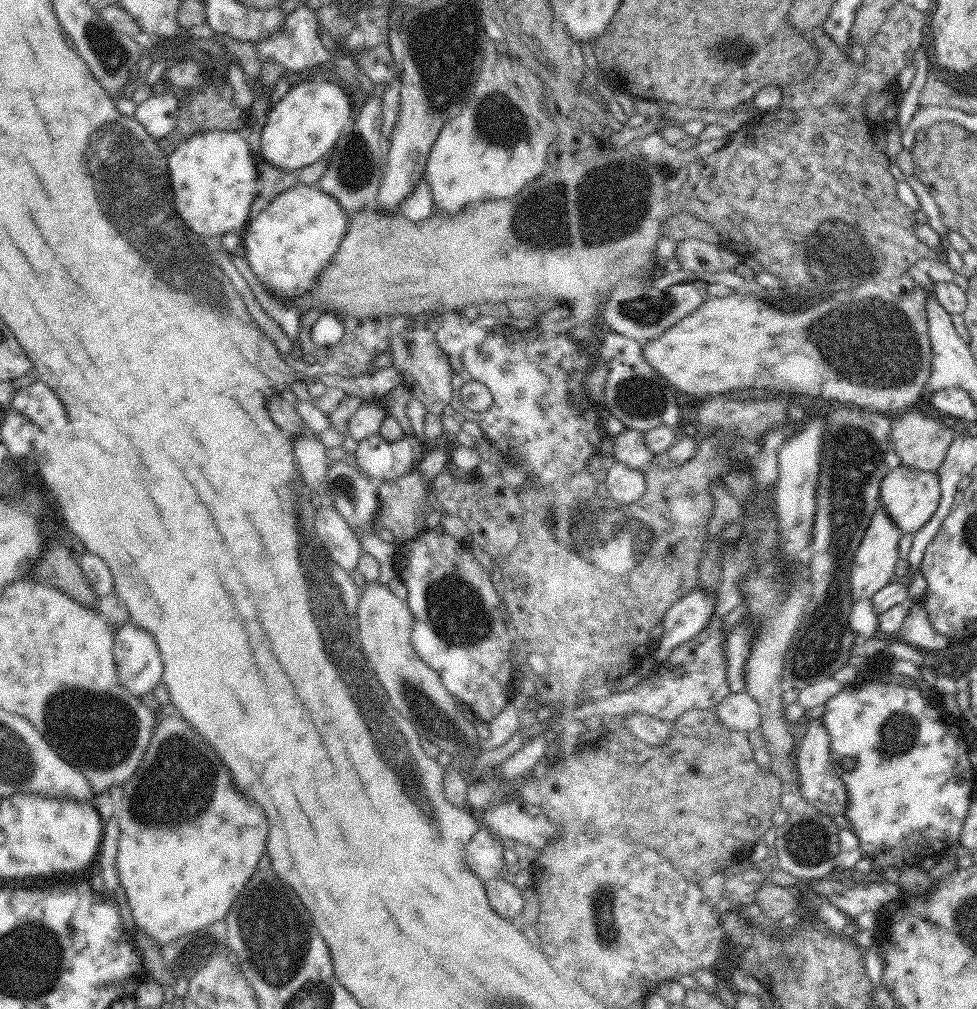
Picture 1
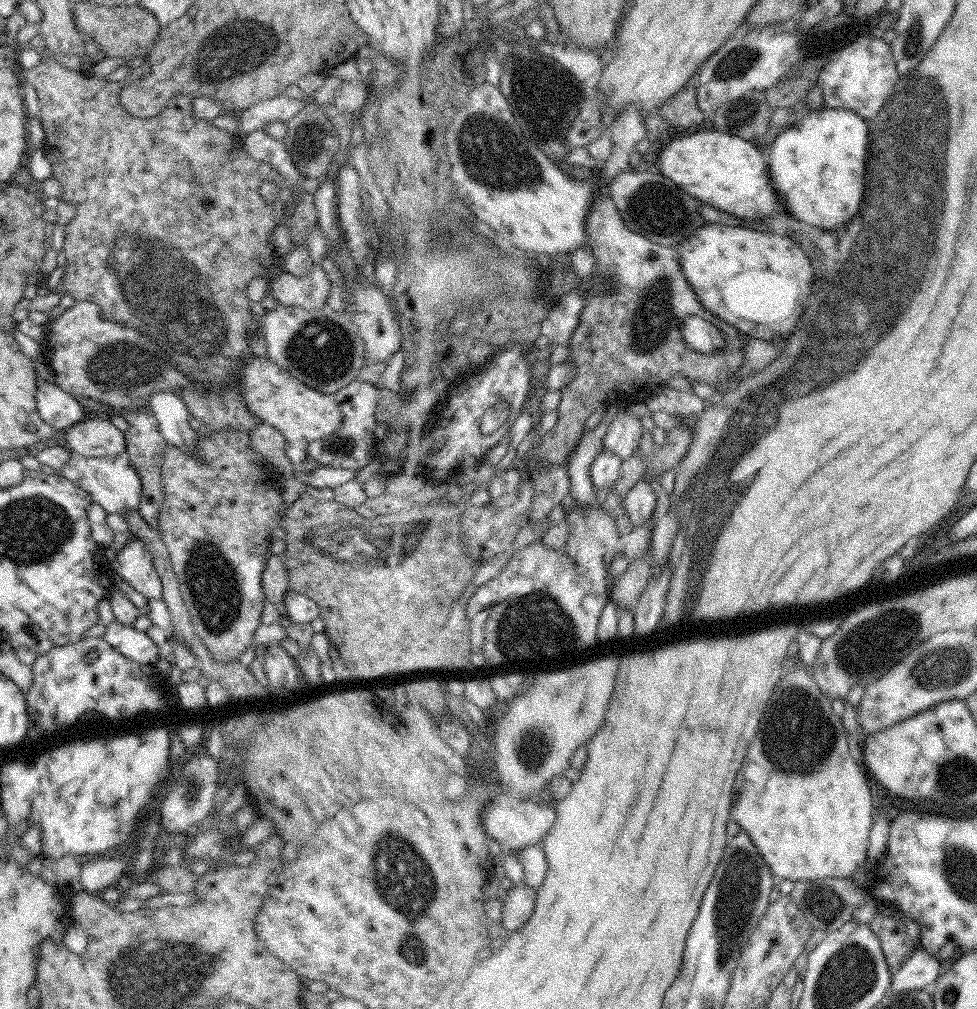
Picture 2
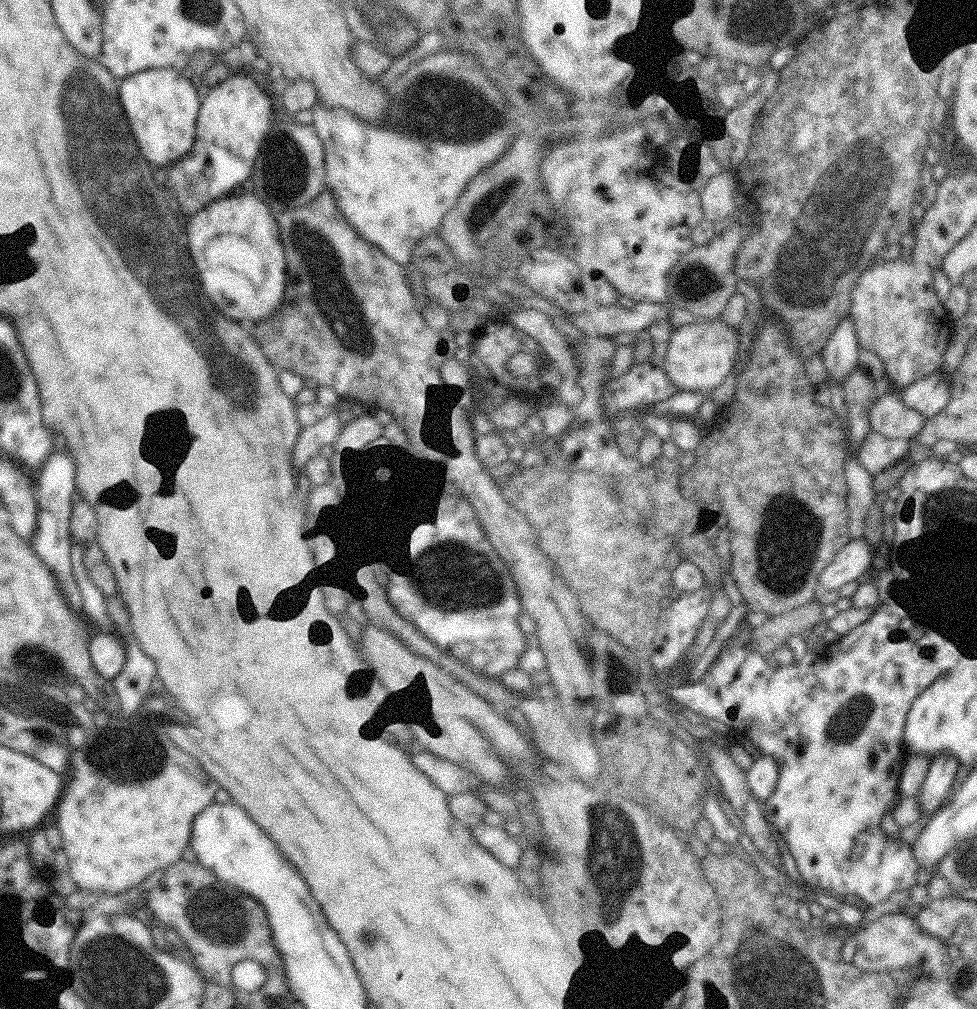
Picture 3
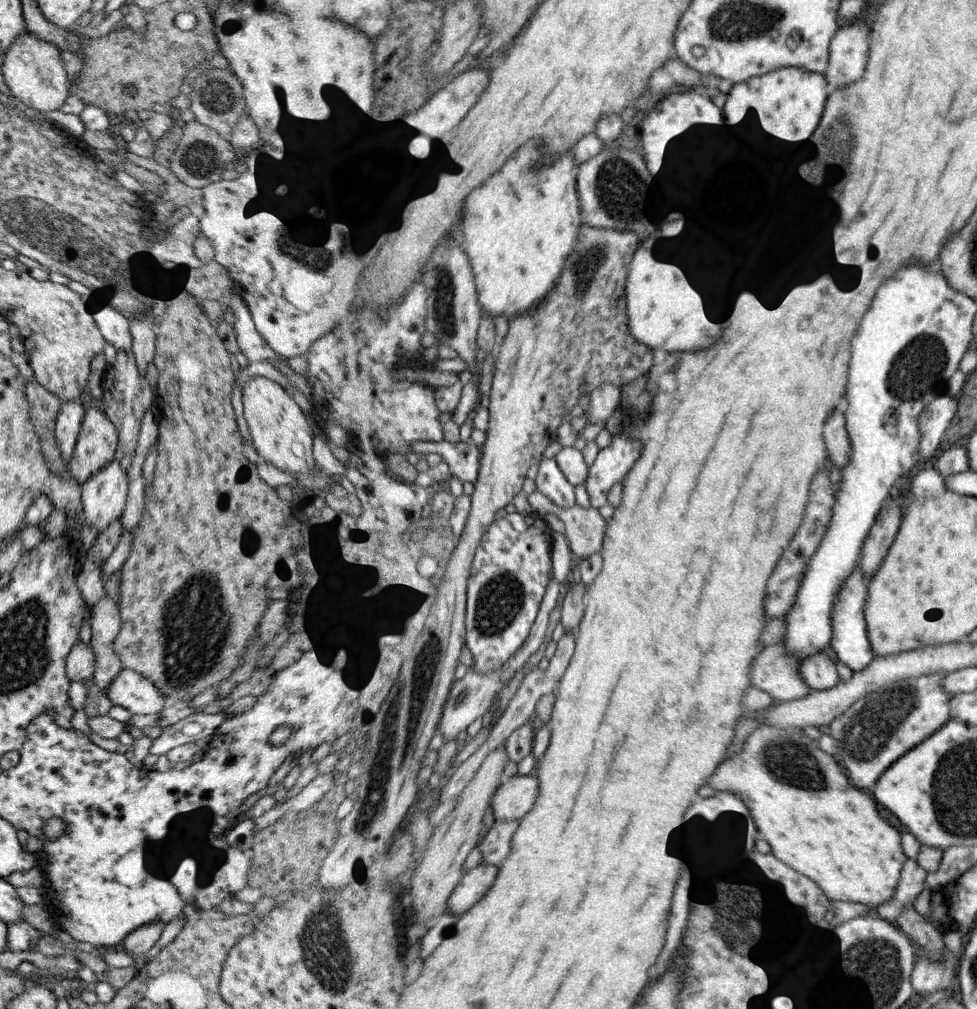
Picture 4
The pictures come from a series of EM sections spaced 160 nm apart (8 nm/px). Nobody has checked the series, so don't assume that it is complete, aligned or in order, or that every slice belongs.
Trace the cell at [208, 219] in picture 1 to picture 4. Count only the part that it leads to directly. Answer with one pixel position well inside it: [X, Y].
[776, 114]

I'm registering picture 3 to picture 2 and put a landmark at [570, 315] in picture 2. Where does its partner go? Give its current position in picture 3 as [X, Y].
[413, 291]

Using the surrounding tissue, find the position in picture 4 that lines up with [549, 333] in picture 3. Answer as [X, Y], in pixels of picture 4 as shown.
[391, 387]

